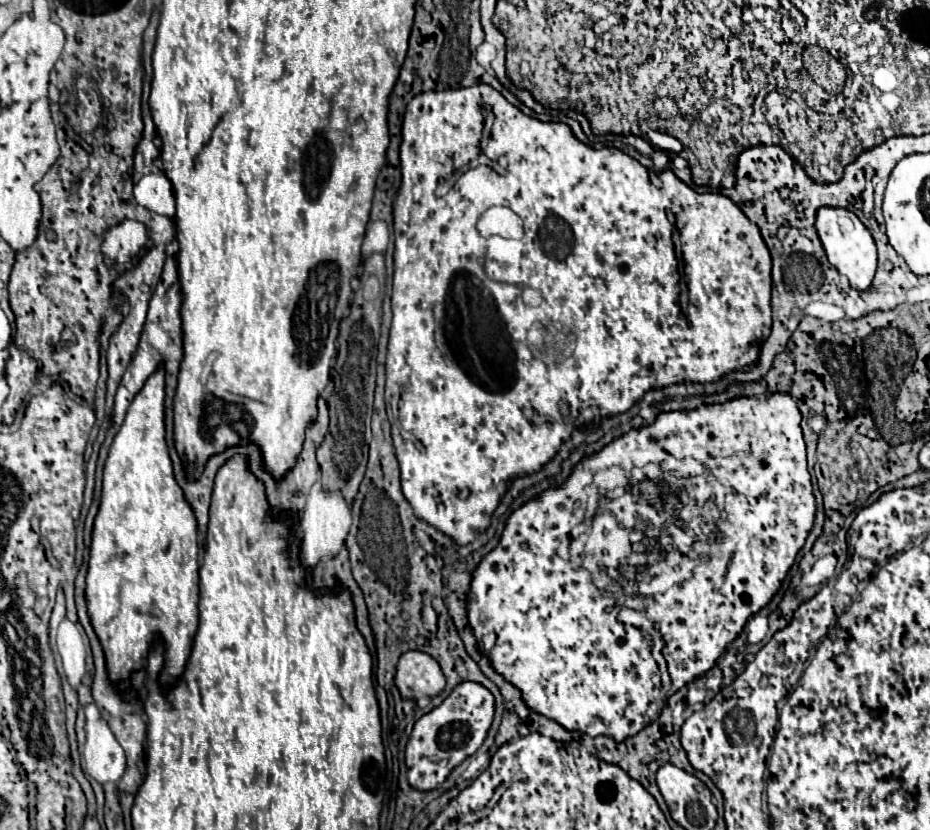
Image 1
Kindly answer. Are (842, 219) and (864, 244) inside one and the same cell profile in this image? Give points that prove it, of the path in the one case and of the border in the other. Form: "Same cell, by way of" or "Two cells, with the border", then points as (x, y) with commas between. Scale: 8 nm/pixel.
Same cell, by way of (860, 240)

